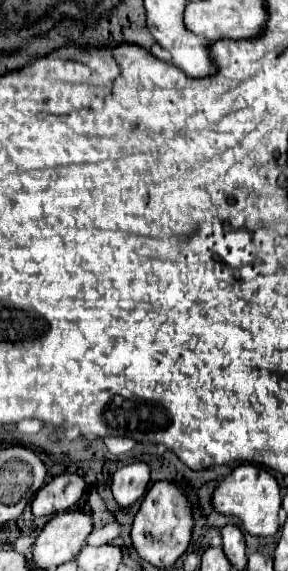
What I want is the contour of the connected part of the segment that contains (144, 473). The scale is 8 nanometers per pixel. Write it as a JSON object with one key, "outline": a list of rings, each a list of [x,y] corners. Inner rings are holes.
{"outline":[[[132,463],[118,469],[112,477],[112,495],[116,503],[122,509],[136,503],[146,493],[148,481],[150,481],[150,469],[146,463]]]}

